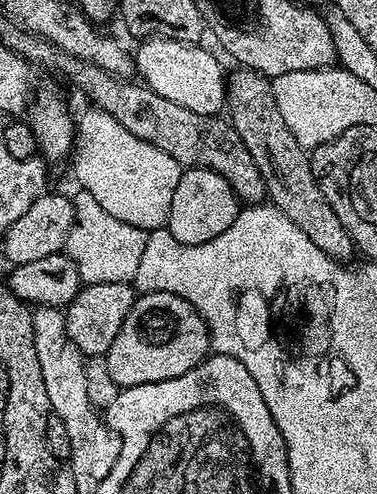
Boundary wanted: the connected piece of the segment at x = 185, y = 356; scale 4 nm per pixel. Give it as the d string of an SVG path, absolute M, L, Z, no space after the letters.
M147 291L135 298L116 341L106 351L104 362L119 389L180 377L199 367L211 354L210 331L198 310L187 299L167 291Z

